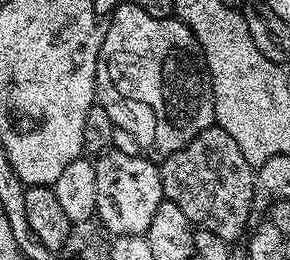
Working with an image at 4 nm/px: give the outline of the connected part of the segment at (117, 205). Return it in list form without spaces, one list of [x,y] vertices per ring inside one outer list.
[[[116,150],[102,152],[95,160],[96,219],[110,237],[144,236],[151,226],[151,217],[159,210],[161,194],[161,170],[152,159],[144,155],[132,156]]]

